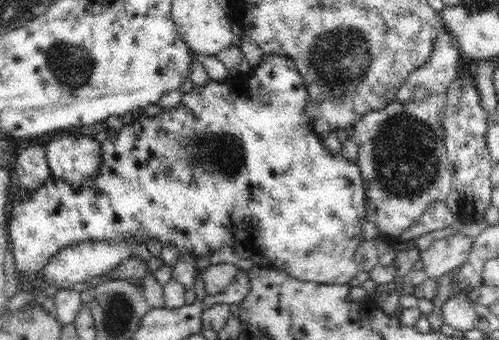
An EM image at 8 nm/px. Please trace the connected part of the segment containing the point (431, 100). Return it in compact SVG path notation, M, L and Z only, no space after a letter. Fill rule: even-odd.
M445 28L440 29L434 51L429 62L417 67L399 88L397 97L385 109L367 112L354 126L354 139L359 146L358 162L361 176L365 180L367 201L366 219L372 221L380 231L380 237L396 242L408 227L415 223L431 203L446 201L452 189L452 172L444 144L444 129L441 125L445 107L446 89L453 81L459 63L459 51L454 45L454 37Z

